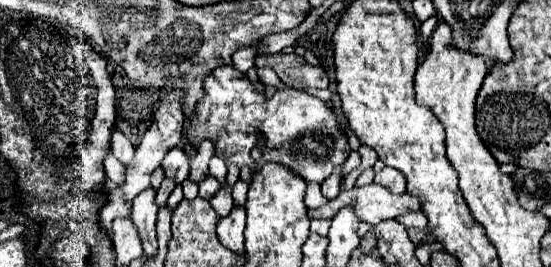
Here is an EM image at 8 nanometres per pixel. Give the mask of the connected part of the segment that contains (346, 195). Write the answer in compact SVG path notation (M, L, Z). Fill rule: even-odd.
M369 184L363 188L341 190L341 194L333 198L329 204L309 210L309 218L333 218L333 214L339 208L345 208L347 204L353 204L359 220L365 220L369 224L377 224L387 218L397 218L407 212L421 210L419 196L409 194L407 190L395 194L381 184Z

